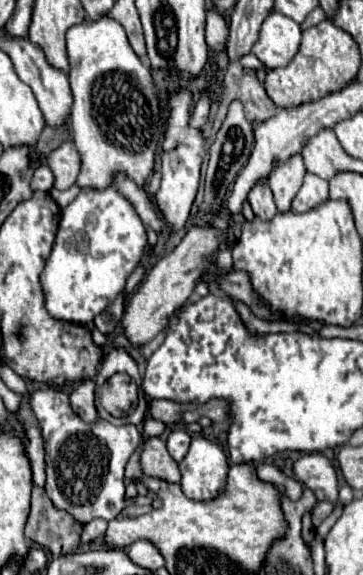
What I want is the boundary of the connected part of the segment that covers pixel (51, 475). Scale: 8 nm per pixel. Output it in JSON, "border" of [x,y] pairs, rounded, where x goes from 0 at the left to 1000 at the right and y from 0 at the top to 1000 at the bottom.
{"border":[[[99,678],[83,689],[83,703],[121,758],[127,859],[149,873],[149,883],[182,887],[220,911],[242,911],[259,901],[314,904],[353,880],[419,877],[413,863],[347,863],[342,814],[391,765],[375,741],[314,741],[292,730],[237,737],[215,720],[204,720],[176,678]]]}

